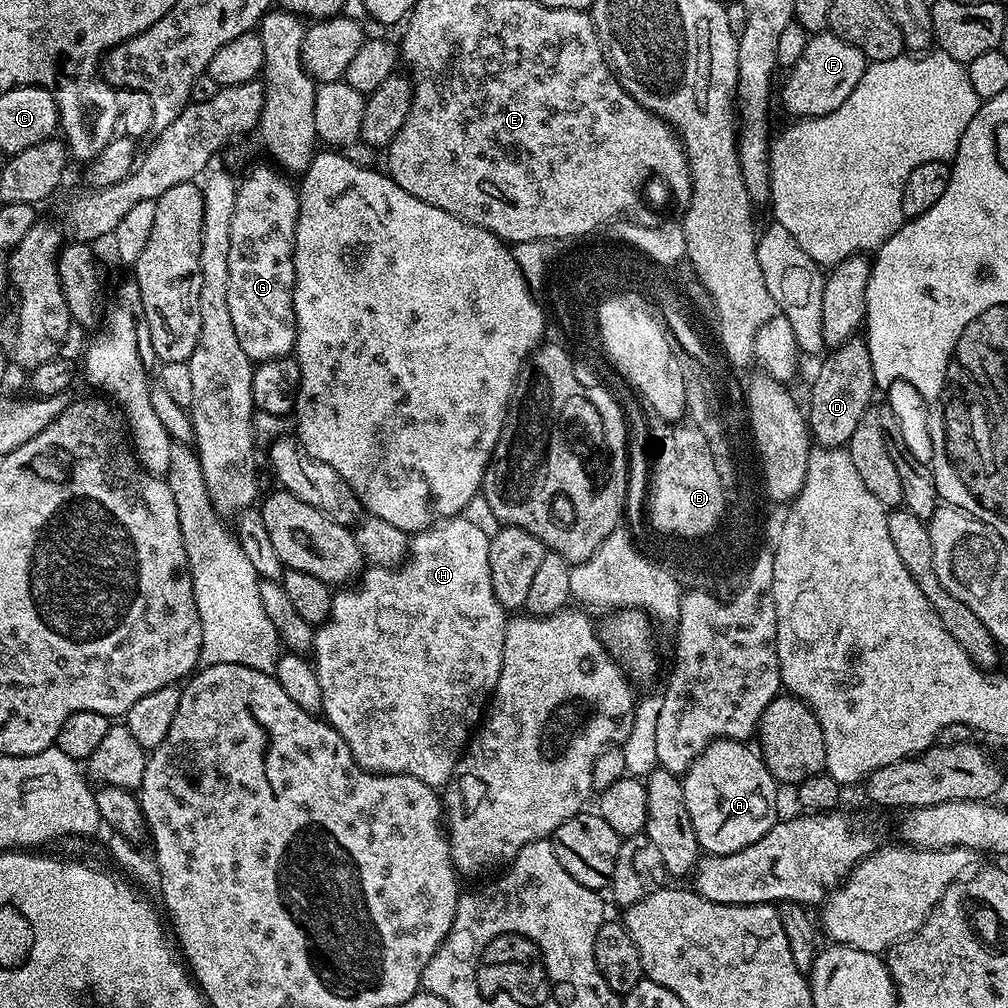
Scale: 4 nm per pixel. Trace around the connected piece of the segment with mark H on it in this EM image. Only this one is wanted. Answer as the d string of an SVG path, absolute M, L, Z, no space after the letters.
M464 515L442 520L430 528L417 532L411 537L408 545L408 558L393 570L390 568L369 567L359 577L357 586L344 586L333 595L332 617L325 624L315 629L311 651L314 655L314 667L318 674L318 686L322 686L322 716L332 725L338 734L350 746L356 761L365 772L379 772L394 776L413 776L433 786L447 785L452 779L457 764L462 759L466 745L472 739L482 717L486 705L496 691L498 674L502 670L502 650L506 642L506 609L494 598L494 586L490 582L490 537L482 534L478 526L471 524Z

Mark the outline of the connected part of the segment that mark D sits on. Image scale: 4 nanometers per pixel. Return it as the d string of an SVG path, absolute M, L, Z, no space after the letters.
M864 338L850 339L839 348L831 349L820 362L820 369L812 380L812 393L806 403L808 430L811 439L819 447L844 448L858 422L862 422L862 418L873 407L872 395L878 392L874 366L870 366L868 341Z

